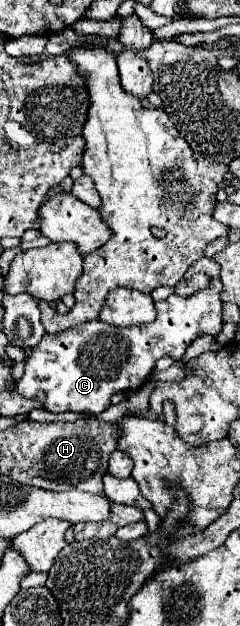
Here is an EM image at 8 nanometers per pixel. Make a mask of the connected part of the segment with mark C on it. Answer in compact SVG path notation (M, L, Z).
M220 277L210 279L208 289L196 291L192 297L180 297L172 293L168 299L156 303L158 317L148 323L148 325L134 325L134 327L114 327L106 325L102 321L88 321L84 325L78 325L76 329L68 329L60 333L60 337L44 337L30 353L26 361L26 371L24 377L16 383L16 391L32 399L40 391L44 391L44 411L50 413L64 413L64 411L78 411L78 413L102 413L108 409L110 397L118 391L132 391L144 385L144 381L150 377L154 371L154 365L160 357L168 355L174 361L182 361L182 355L186 347L202 333L208 335L218 335L222 329L222 301L220 301L220 291L222 291L222 281Z

